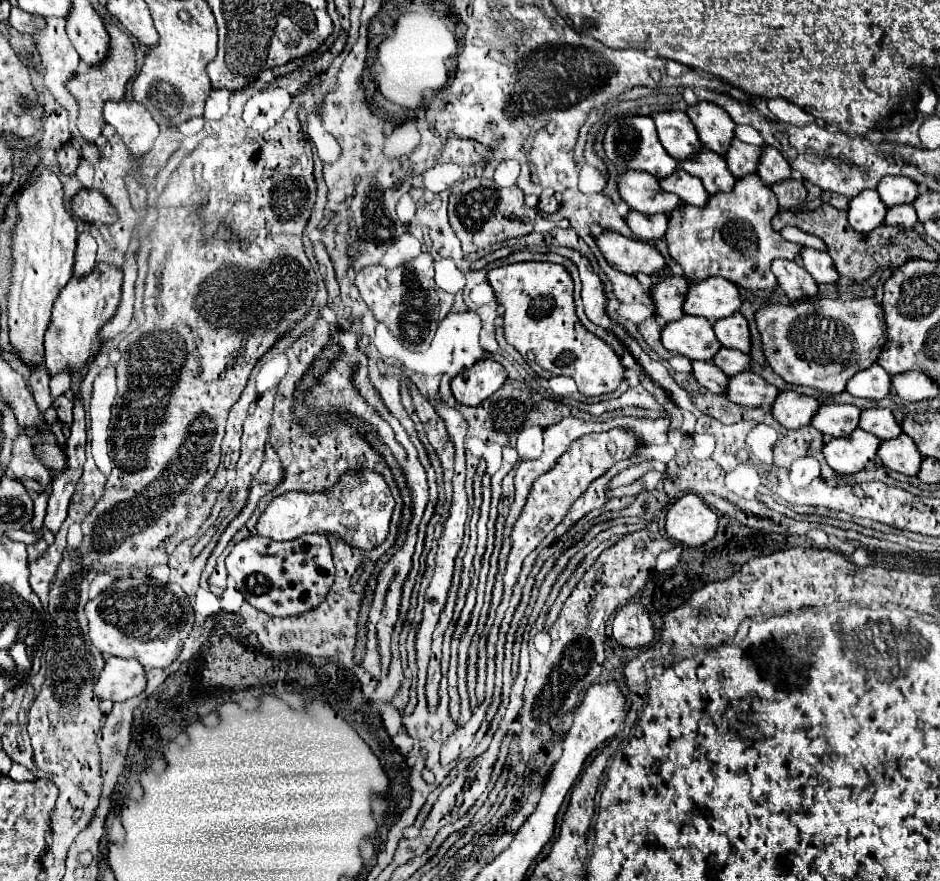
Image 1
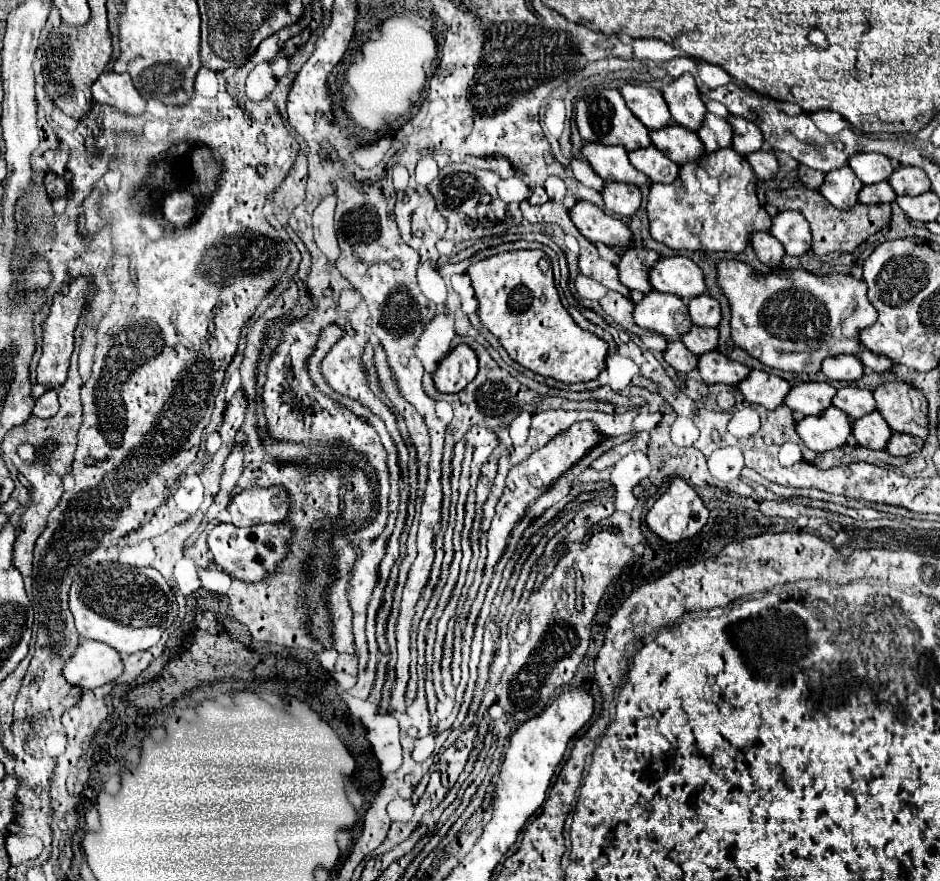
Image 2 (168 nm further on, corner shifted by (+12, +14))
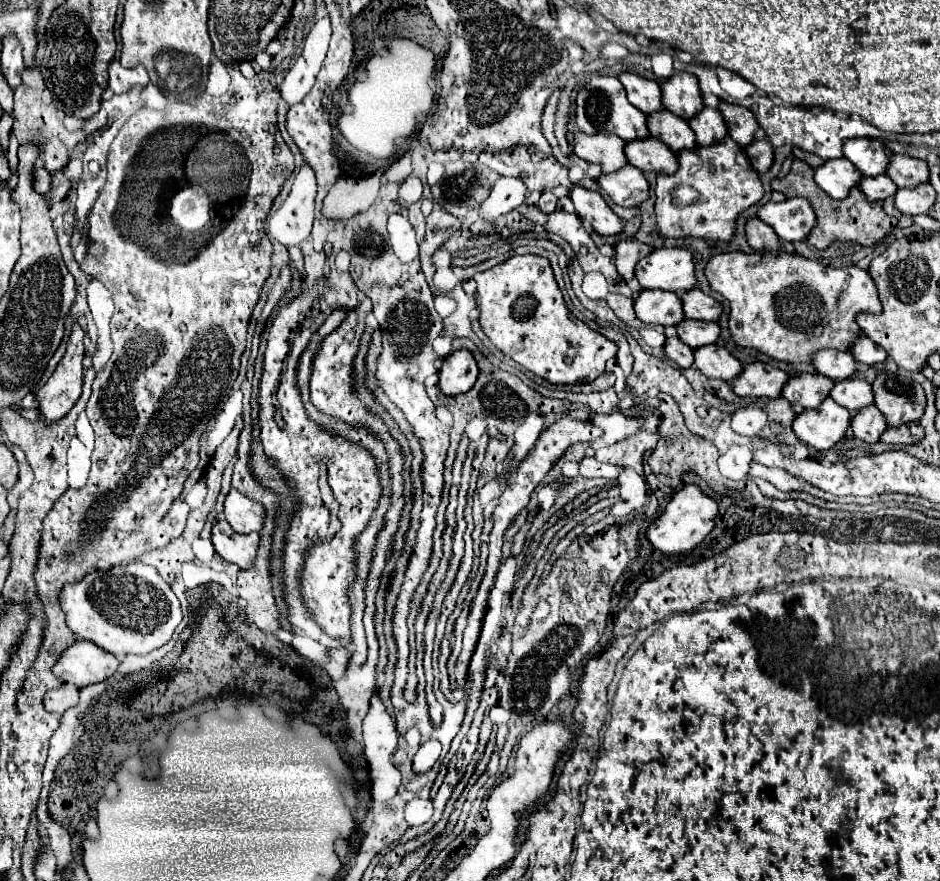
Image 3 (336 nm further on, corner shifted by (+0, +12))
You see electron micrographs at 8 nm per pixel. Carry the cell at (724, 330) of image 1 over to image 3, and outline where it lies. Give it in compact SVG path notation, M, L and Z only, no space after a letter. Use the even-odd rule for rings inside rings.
M699 287L687 291L681 295L683 301L683 311L687 319L699 319L699 321L719 321L723 315L723 305L713 299L711 295L705 295Z

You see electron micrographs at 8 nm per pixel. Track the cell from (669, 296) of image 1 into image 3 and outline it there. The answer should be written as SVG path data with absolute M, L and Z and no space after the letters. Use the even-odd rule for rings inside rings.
M625 239L615 245L615 251L617 251L617 255L615 255L617 271L625 281L629 281L629 279L635 279L635 265L639 263L639 259L649 255L653 251L653 247L641 243L637 239Z

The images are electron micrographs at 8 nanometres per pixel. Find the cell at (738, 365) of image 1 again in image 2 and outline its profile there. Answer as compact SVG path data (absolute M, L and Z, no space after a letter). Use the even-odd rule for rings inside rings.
M693 325L693 329L689 329L685 335L681 335L681 341L695 355L697 353L707 353L707 351L713 351L717 347L719 331L713 329L713 327Z

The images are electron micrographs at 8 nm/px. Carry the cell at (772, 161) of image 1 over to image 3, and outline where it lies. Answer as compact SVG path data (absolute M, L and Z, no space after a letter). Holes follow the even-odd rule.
M721 103L719 111L723 113L723 119L731 131L731 139L735 139L735 143L739 143L741 147L747 147L755 141L759 123L749 109L745 109L741 105Z

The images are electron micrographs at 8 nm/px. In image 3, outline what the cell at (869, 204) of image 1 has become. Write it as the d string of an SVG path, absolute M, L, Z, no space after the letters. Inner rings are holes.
M831 159L823 167L815 169L815 183L833 199L841 201L853 187L859 185L863 175L851 167L849 159Z

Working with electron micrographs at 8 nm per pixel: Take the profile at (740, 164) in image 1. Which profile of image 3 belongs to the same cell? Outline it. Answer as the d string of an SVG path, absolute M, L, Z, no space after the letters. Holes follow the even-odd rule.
M705 107L701 113L697 113L689 121L689 125L697 135L697 143L703 147L709 147L711 143L721 143L729 135L723 115L711 107Z

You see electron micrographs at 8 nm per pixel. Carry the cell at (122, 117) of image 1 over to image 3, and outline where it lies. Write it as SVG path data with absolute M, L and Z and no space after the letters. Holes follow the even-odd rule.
M113 61L109 65L109 89L117 95L131 91L135 85L145 87L147 83L149 83L149 75L143 67L125 69L125 67L121 67L119 61Z

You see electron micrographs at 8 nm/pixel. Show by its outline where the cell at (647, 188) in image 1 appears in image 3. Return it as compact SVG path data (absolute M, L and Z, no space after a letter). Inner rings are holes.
M577 131L573 151L581 159L599 165L603 169L603 173L615 173L627 165L623 147L625 147L625 141L619 139L617 135L607 135L607 133L587 135L587 133Z

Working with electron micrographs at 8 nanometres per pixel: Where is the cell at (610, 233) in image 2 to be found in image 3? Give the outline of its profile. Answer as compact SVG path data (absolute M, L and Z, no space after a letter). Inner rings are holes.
M573 187L571 201L575 205L577 215L583 221L587 221L599 235L607 237L607 235L619 235L623 231L623 221L611 211L611 207L597 191Z

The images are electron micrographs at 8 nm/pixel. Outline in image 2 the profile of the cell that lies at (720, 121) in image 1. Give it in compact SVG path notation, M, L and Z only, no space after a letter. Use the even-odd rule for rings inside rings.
M683 73L679 79L673 79L667 87L661 89L661 95L675 123L691 131L699 129L699 123L703 123L707 109L701 101L701 93L691 73Z

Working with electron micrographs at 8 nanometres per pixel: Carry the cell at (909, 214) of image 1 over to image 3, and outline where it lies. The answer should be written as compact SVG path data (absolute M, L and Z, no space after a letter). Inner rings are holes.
M879 175L875 179L863 177L861 183L859 183L859 189L865 193L865 197L869 201L885 201L887 197L895 195L897 185L887 175Z

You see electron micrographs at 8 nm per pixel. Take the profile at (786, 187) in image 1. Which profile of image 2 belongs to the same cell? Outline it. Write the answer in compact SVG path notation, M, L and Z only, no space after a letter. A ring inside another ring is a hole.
M765 149L749 153L749 155L745 155L745 159L753 167L757 179L761 179L761 181L769 181L777 173L777 169L779 169L777 157L771 151L765 151Z

